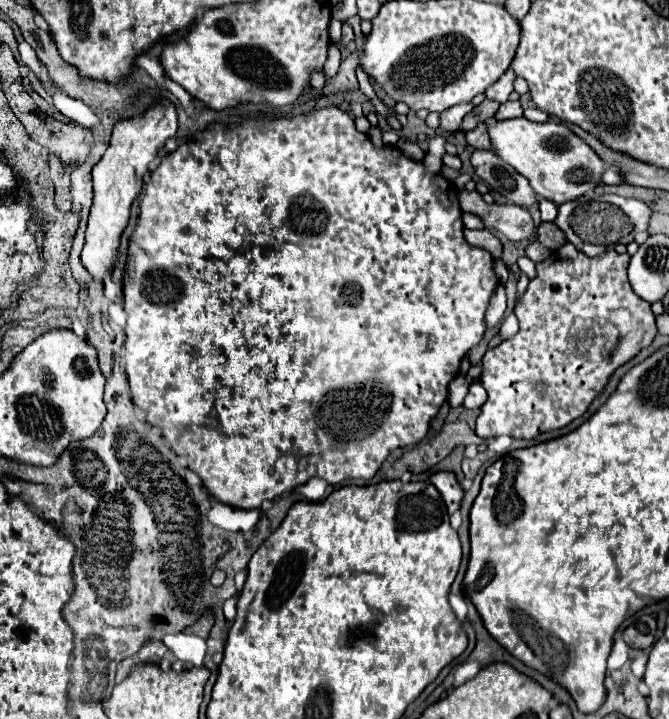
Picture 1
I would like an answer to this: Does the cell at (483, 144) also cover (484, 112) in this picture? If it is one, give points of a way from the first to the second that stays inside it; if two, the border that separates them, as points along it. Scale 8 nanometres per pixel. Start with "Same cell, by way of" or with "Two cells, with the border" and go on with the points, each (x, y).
Two cells, with the border (466, 132), (473, 130), (478, 124), (487, 123)

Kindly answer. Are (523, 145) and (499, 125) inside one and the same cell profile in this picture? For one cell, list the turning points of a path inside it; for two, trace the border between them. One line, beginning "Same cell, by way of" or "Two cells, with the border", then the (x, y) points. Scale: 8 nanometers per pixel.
Same cell, by way of (510, 137)

